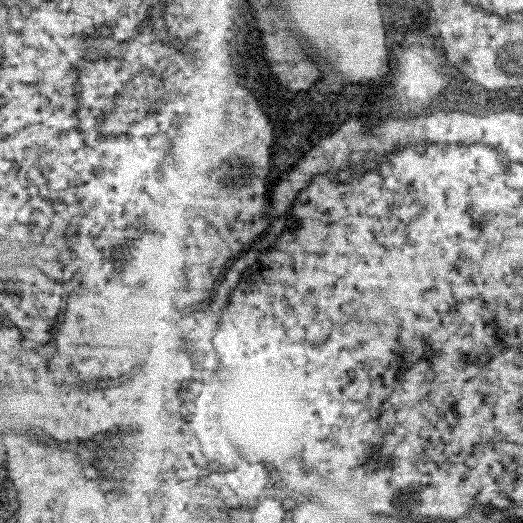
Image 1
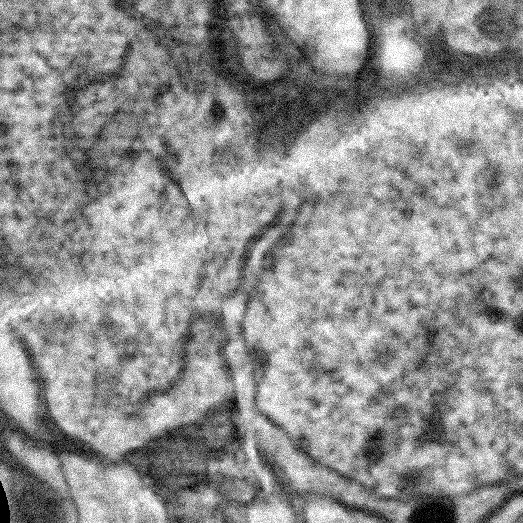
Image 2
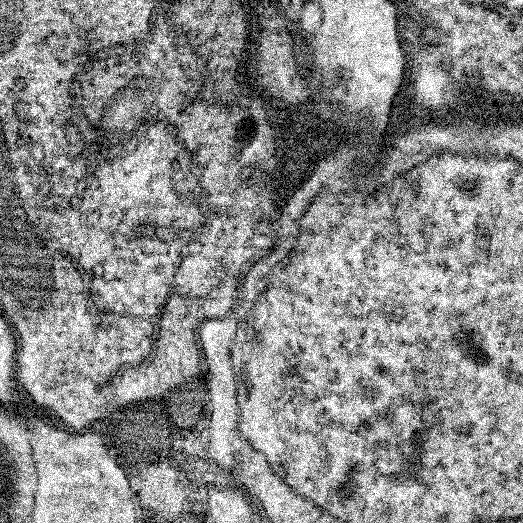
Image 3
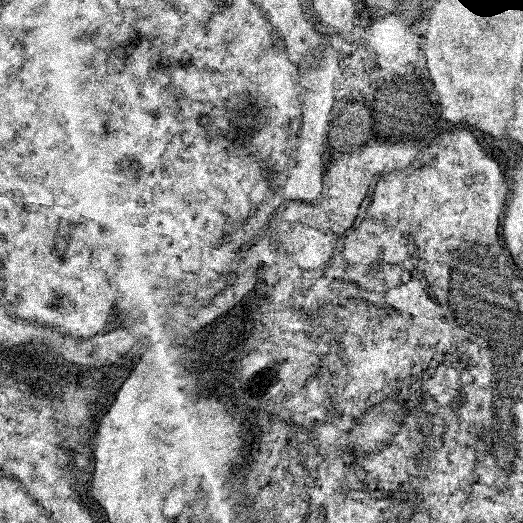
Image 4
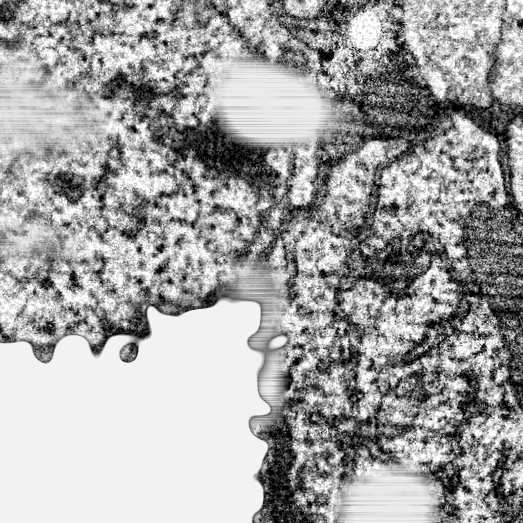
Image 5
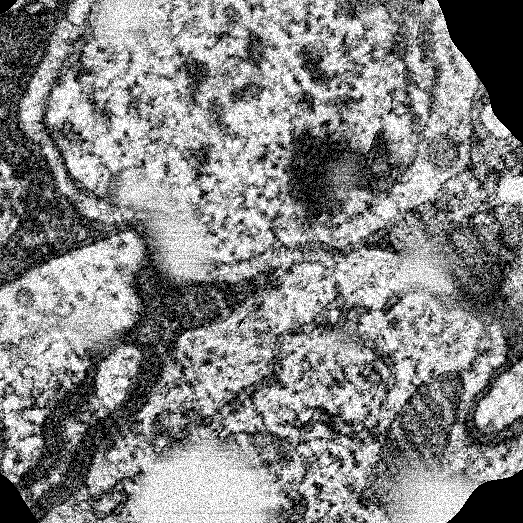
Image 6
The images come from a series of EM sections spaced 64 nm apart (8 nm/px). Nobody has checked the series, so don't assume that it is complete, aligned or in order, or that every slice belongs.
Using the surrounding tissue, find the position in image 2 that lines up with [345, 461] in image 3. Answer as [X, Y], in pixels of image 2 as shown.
[367, 429]

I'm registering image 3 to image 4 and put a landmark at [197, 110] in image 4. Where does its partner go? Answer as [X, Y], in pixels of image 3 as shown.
[340, 383]

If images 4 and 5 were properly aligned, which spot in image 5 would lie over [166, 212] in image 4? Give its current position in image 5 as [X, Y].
[178, 242]

